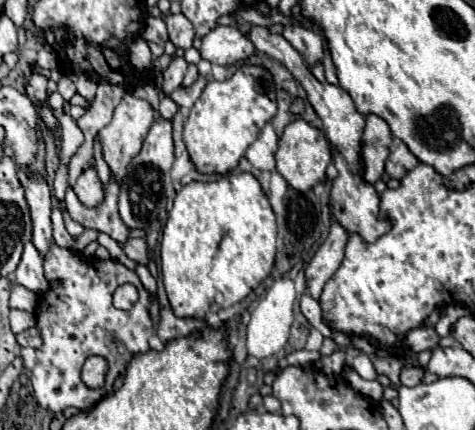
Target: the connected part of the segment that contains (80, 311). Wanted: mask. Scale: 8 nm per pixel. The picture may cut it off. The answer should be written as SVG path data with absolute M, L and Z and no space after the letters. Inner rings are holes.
M56 243L50 245L50 249L44 255L44 275L50 285L44 293L38 295L38 307L36 307L36 327L40 331L42 337L42 347L36 351L38 363L32 369L32 389L36 395L36 401L40 407L48 409L48 411L64 411L66 407L78 407L82 411L94 407L94 403L98 403L98 399L102 399L106 393L112 391L112 383L114 379L126 369L126 365L130 363L130 359L136 353L146 353L148 347L148 339L150 335L154 335L154 323L150 317L150 303L152 297L150 293L142 287L138 275L124 267L122 263L114 261L114 259L92 259L92 257L84 257L74 249L64 249L58 247ZM122 283L132 283L138 289L138 301L134 303L134 307L130 311L120 311L112 305L112 293L118 285ZM92 355L104 357L108 363L108 373L106 373L106 383L100 389L88 389L80 377L80 365L84 365L84 361Z

